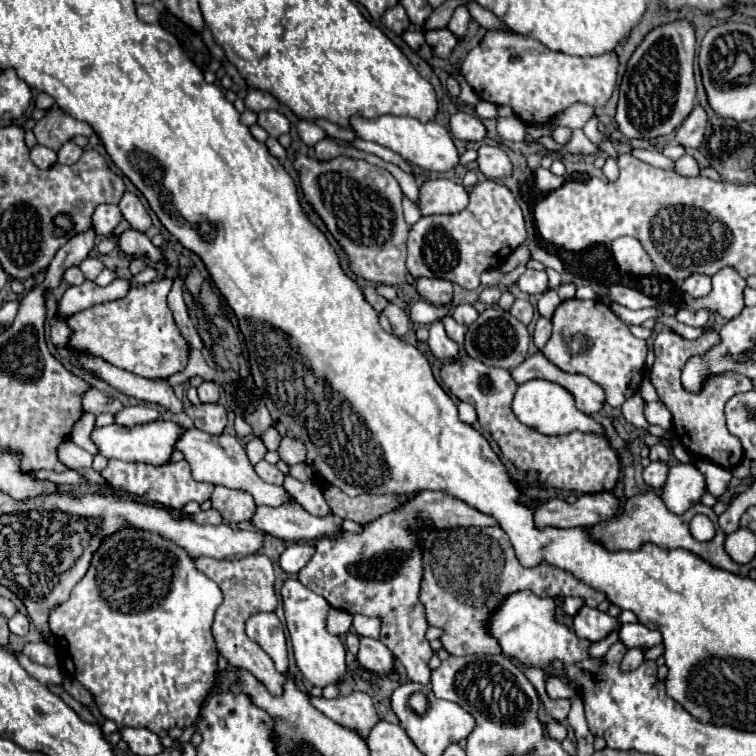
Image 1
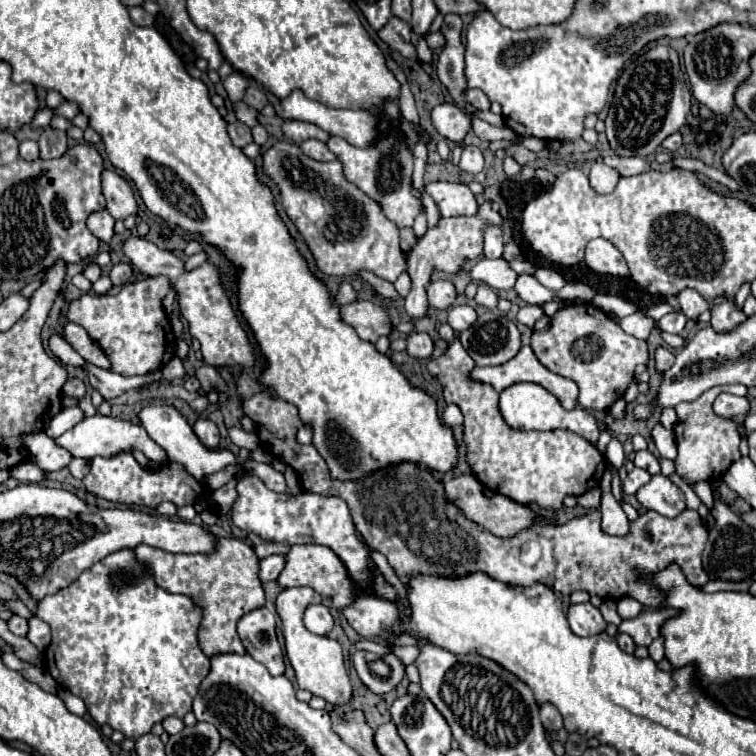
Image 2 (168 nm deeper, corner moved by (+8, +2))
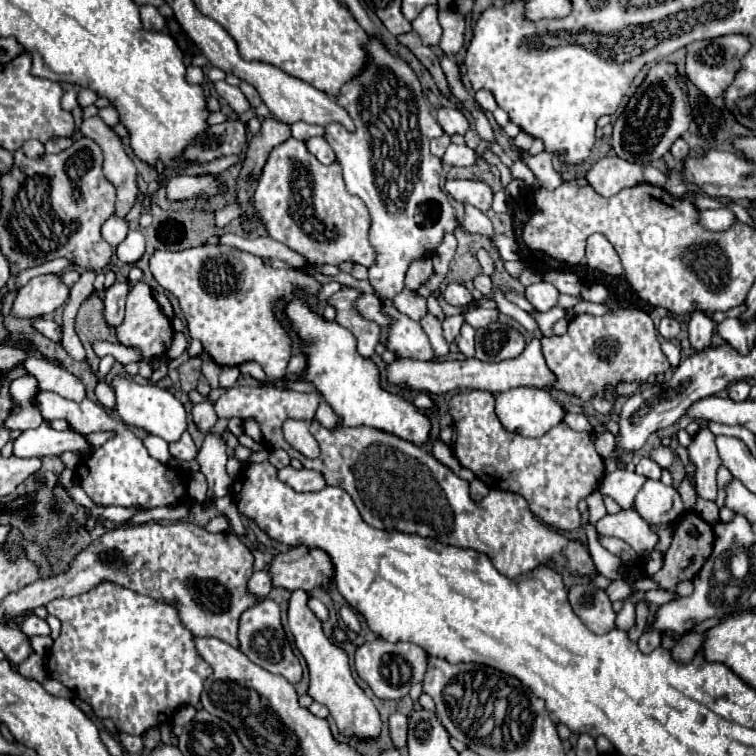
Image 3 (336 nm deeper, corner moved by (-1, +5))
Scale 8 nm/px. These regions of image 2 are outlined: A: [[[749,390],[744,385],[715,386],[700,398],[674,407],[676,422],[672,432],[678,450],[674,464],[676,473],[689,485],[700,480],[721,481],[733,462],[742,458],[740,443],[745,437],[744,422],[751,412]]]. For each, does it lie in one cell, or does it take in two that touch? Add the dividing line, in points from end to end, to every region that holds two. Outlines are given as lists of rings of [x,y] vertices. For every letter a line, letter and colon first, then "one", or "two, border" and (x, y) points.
A: two, border (748, 396), (722, 392), (711, 406), (711, 410), (718, 416), (734, 423), (742, 438)

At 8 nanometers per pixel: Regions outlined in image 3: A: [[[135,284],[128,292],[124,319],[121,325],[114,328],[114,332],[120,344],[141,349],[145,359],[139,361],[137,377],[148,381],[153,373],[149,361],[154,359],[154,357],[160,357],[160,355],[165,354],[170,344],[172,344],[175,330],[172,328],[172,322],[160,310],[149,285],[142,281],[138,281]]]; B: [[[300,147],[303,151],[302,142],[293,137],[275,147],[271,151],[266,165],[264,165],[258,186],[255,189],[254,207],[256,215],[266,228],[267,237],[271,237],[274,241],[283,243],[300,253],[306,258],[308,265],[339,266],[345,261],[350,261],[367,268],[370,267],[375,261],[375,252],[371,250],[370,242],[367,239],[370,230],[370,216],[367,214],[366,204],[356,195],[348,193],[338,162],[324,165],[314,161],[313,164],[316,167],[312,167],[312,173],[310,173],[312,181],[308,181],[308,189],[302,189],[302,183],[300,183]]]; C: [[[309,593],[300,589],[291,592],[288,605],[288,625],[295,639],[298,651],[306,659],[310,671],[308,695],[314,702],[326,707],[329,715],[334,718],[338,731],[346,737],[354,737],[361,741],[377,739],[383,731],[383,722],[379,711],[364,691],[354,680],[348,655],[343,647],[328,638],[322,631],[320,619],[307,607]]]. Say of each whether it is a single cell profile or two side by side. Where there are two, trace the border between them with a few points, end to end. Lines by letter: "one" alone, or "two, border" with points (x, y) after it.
A: one
B: one
C: one

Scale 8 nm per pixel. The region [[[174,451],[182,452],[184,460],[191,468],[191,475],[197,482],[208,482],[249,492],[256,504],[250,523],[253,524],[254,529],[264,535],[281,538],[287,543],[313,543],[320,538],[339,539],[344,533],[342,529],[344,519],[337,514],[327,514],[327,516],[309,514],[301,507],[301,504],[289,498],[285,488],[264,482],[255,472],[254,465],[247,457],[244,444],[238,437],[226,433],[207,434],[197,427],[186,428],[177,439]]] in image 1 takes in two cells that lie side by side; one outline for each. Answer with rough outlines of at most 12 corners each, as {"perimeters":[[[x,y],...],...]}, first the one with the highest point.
{"perimeters":[[[186,428],[182,452],[197,482],[249,492],[277,507],[285,488],[264,482],[238,437]],[[292,498],[256,505],[250,523],[287,543],[339,539],[344,519],[309,514]]]}

